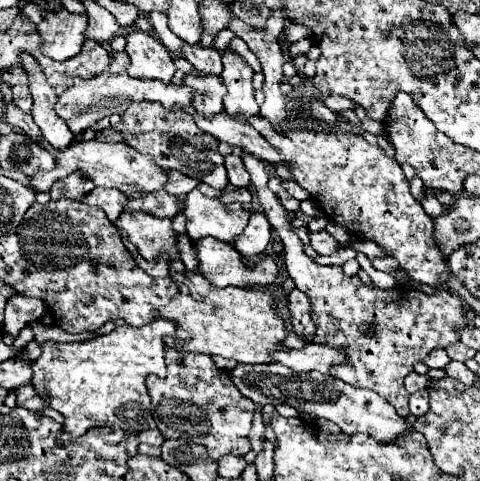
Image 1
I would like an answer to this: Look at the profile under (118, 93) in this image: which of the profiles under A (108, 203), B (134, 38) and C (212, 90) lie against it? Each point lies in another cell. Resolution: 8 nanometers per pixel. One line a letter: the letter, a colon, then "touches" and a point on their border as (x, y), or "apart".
A: apart
B: touches (140, 77)
C: touches (193, 89)

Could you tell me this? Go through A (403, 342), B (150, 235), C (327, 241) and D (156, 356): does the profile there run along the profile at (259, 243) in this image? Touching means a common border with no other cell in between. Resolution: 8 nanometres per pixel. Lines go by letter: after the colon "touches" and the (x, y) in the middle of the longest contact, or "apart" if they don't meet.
A: touches (269, 222)
B: apart
C: apart
D: apart

